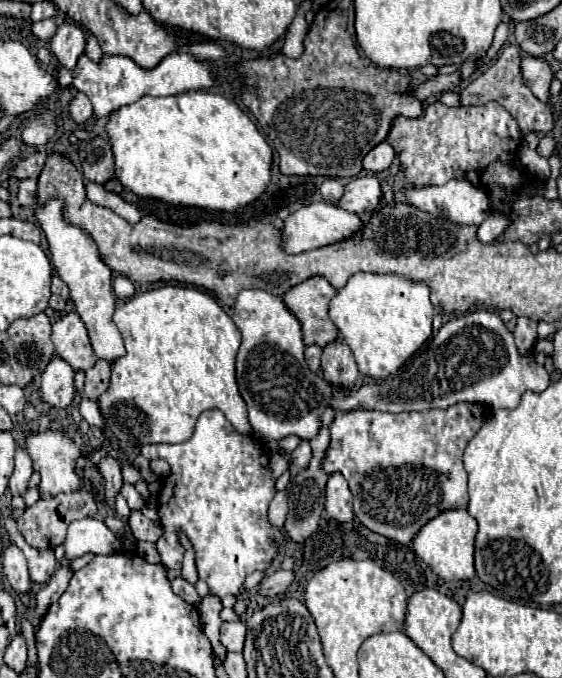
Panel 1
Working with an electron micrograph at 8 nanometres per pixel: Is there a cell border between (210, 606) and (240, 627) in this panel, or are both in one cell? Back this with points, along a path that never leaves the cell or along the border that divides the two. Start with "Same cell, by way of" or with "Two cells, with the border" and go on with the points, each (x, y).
Two cells, with the border (223, 622), (220, 630), (220, 640), (221, 643), (226, 647), (227, 652)

